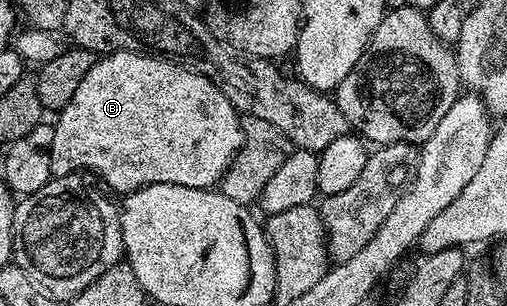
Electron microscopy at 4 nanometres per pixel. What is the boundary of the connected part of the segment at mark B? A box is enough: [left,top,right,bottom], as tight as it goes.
[51,52,245,194]

